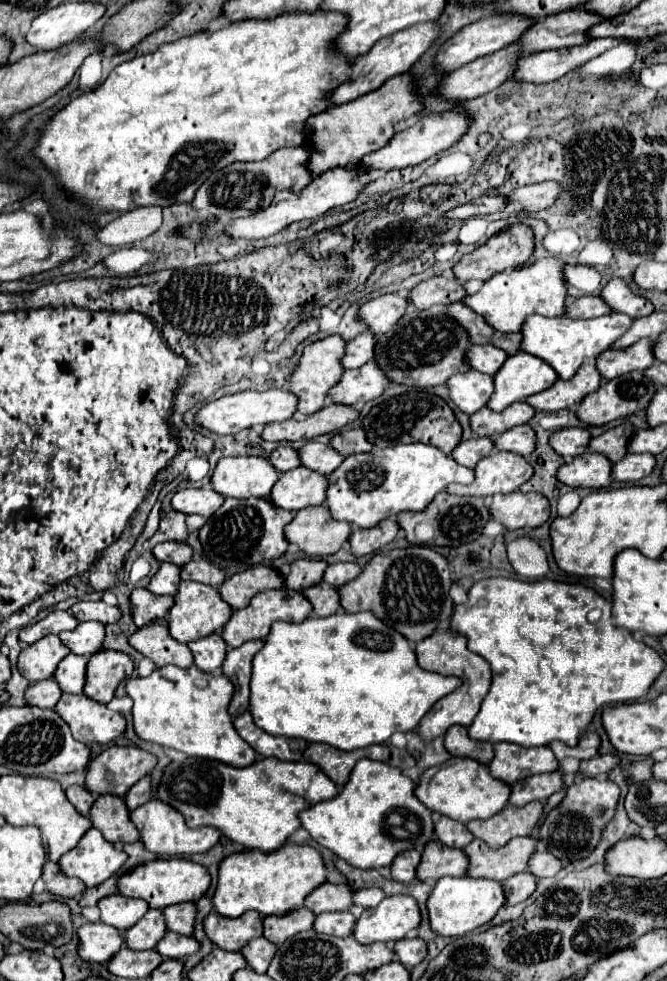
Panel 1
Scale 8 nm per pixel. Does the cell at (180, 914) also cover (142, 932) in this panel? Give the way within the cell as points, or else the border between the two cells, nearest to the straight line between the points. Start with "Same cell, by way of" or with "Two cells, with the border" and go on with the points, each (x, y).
Two cells, with the border (162, 910), (168, 932)

